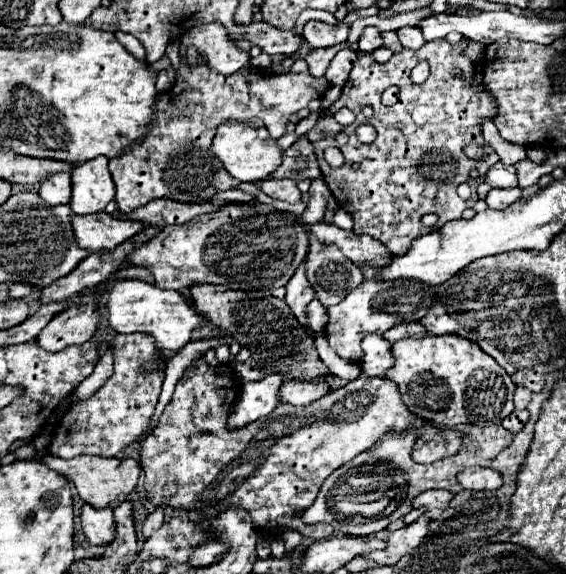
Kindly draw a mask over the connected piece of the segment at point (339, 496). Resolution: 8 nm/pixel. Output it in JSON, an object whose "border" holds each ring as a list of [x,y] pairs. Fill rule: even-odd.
{"border":[[[471,425],[465,429],[465,433],[467,431],[473,431],[473,435],[469,435],[473,441],[469,447],[461,447],[457,455],[445,457],[431,465],[417,465],[411,459],[411,449],[415,443],[413,431],[385,435],[369,451],[365,451],[365,459],[355,459],[353,463],[335,469],[335,473],[325,479],[315,503],[305,509],[301,519],[305,523],[327,523],[335,529],[335,533],[343,535],[369,535],[385,529],[391,521],[397,521],[409,513],[411,499],[421,491],[447,489],[451,493],[459,493],[461,485],[455,479],[457,473],[473,465],[489,467],[497,453],[513,439],[513,433],[509,433],[503,425]]]}

